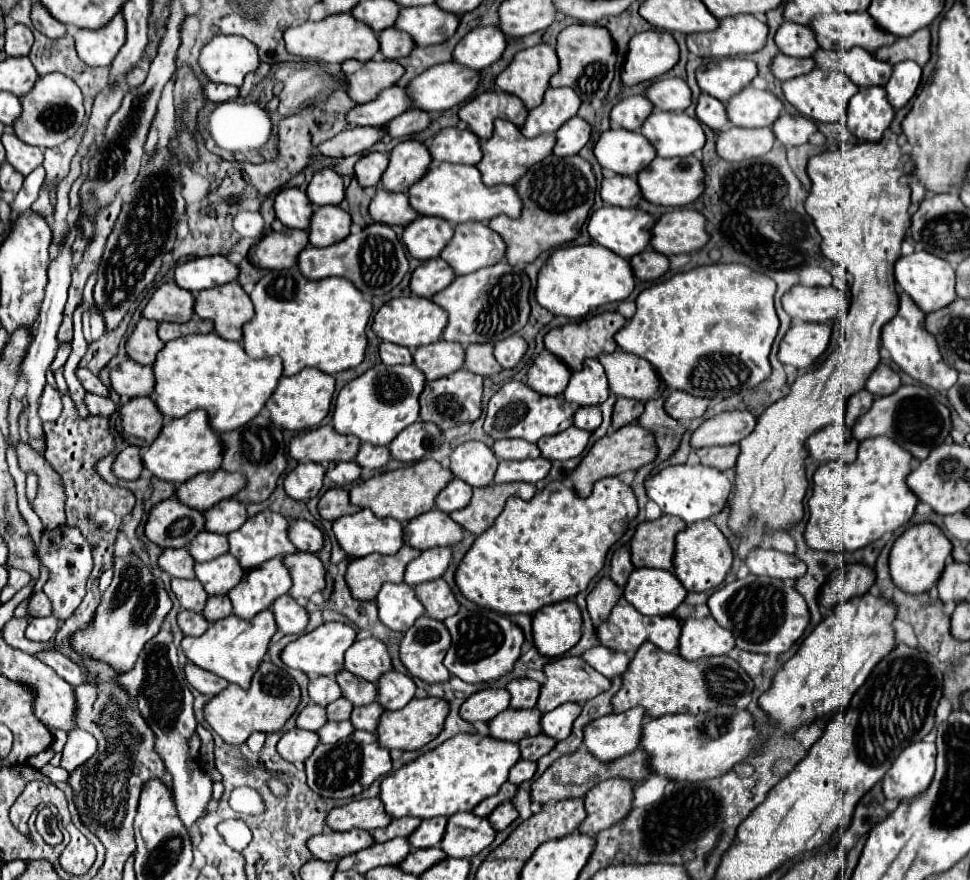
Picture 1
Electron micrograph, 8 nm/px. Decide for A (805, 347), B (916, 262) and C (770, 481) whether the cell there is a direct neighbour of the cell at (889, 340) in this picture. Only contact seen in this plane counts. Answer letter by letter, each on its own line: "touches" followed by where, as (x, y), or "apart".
A: apart
B: touches (914, 302)
C: touches (888, 321)

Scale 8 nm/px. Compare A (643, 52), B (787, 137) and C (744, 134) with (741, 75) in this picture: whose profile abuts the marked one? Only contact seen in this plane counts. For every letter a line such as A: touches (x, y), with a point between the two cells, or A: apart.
A: apart
B: apart
C: apart

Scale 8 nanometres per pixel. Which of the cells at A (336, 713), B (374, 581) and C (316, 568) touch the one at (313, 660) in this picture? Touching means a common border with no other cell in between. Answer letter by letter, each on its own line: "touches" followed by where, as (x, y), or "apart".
A: apart
B: apart
C: apart

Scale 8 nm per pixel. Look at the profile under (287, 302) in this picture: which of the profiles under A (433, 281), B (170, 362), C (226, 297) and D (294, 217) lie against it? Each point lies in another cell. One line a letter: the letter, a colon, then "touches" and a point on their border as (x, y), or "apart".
A: apart
B: touches (263, 357)
C: touches (249, 319)
D: apart

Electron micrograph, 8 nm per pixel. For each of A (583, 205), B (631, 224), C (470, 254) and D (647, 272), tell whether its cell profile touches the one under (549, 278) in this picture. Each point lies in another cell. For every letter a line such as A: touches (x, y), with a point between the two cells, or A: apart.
A: touches (561, 245)
B: touches (610, 250)
C: apart
D: touches (632, 270)

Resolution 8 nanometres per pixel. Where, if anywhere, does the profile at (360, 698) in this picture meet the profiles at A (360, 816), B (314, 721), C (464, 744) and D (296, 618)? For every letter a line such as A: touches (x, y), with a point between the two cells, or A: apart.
A: apart
B: apart
C: apart
D: apart

